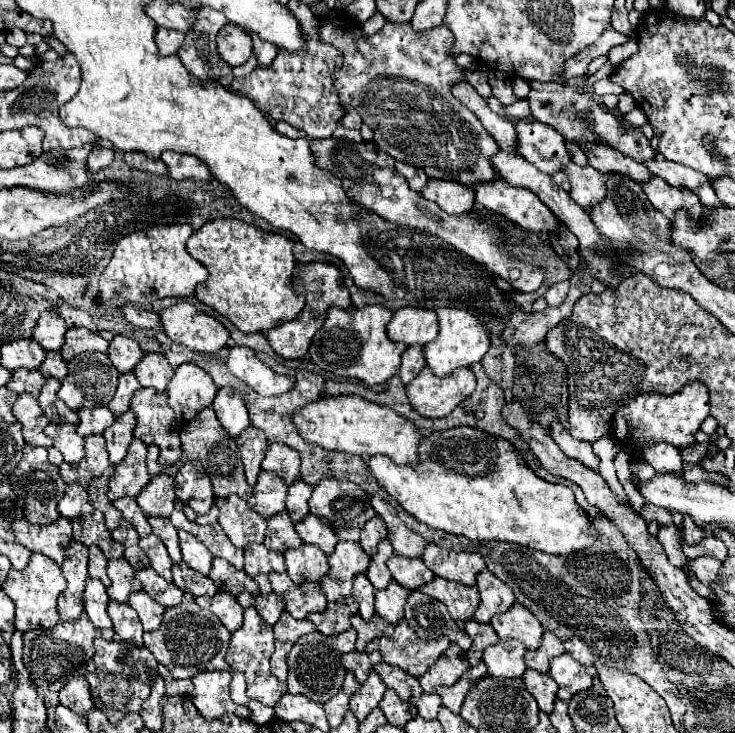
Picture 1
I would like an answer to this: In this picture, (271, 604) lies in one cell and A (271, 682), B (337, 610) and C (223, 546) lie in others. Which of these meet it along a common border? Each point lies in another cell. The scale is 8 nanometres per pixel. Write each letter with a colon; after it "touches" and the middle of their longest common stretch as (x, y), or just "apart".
A: touches (259, 615)
B: apart
C: apart

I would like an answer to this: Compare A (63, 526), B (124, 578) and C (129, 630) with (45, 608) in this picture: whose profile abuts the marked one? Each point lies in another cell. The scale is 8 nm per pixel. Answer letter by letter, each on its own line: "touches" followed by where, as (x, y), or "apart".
A: touches (47, 556)
B: apart
C: apart

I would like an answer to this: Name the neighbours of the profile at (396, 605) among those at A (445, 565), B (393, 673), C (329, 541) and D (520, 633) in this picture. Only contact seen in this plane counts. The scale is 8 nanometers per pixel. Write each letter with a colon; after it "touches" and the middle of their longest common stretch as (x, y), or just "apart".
A: apart
B: apart
C: apart
D: apart

